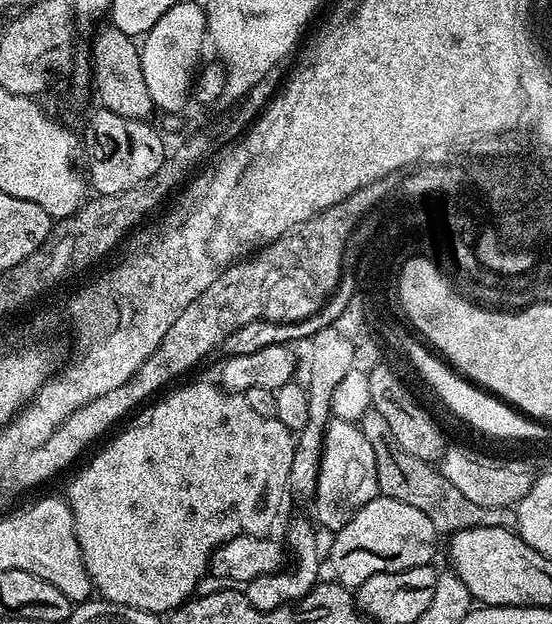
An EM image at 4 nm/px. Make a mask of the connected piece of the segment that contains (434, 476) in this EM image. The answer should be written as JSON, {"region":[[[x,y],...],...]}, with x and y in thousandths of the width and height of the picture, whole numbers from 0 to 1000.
{"region":[[[667,657],[649,673],[649,683],[670,707],[670,720],[678,720],[681,734],[681,763],[685,764],[685,788],[714,803],[728,803],[734,809],[750,809],[750,816],[772,822],[779,835],[786,835],[792,854],[817,854],[837,848],[861,845],[917,845],[933,846],[935,821],[924,813],[882,813],[859,809],[846,796],[837,796],[832,784],[822,784],[815,771],[784,744],[764,739],[757,732],[743,732],[714,707],[714,694],[707,694],[707,681],[692,670],[692,662]]]}

